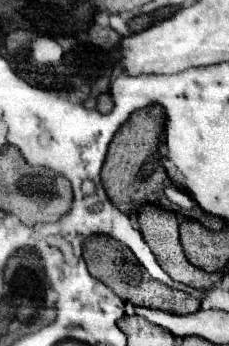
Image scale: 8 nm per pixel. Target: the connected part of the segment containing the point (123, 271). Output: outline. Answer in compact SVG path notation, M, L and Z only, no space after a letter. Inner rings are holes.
M90 236L84 242L84 260L88 264L88 270L94 278L104 282L118 298L124 302L132 302L134 306L146 306L146 308L156 308L156 310L166 310L172 314L192 314L200 308L200 302L192 298L186 292L172 290L154 278L138 264L134 254L120 242L108 238L108 236ZM130 284L130 286L128 286Z

